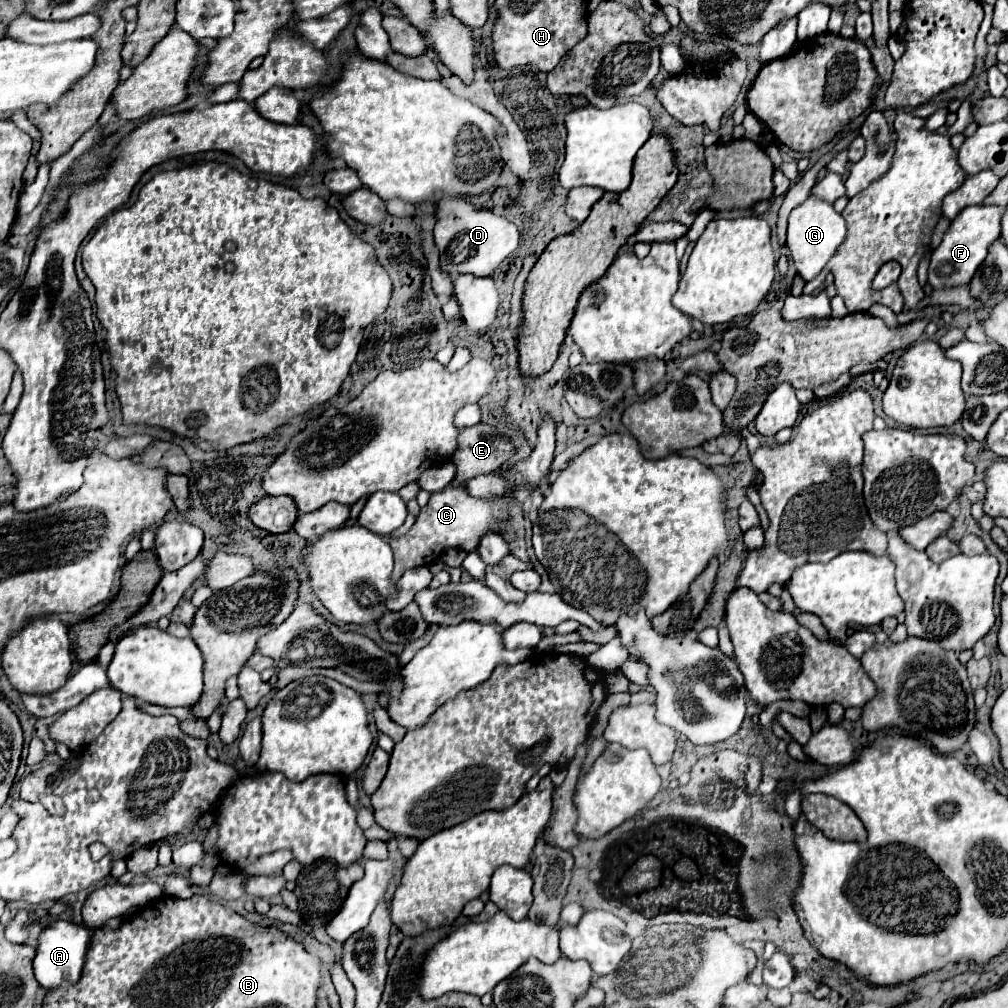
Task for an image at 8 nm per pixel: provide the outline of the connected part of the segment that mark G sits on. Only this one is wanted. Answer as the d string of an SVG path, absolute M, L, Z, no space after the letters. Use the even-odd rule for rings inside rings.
M809 195L807 201L803 201L791 211L787 227L787 249L797 273L805 281L813 279L831 259L833 251L837 251L837 247L843 243L845 233L847 233L845 219L833 209L833 205L825 203L823 199L817 199L815 195Z

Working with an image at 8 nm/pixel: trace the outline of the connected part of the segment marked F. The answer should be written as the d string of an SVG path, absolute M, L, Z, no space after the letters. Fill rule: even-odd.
M971 205L965 207L945 231L939 247L933 251L931 265L929 265L929 285L933 289L949 289L959 285L969 285L973 273L983 263L989 243L999 239L999 221L1001 221L1001 207L993 205Z

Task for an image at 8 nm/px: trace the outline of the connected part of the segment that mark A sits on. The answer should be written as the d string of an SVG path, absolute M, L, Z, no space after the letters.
M53 921L51 925L47 925L41 935L39 935L39 945L37 945L37 955L33 959L33 969L35 969L35 977L37 981L45 987L57 987L63 981L77 981L81 977L81 969L85 963L85 951L89 947L89 935L93 931L77 925L77 923L69 923L69 921Z

